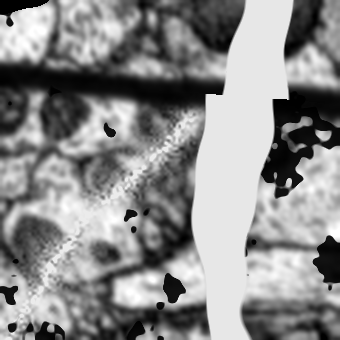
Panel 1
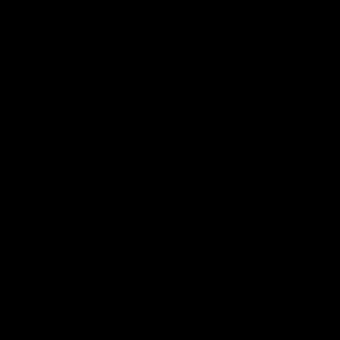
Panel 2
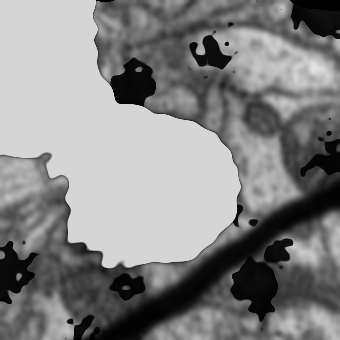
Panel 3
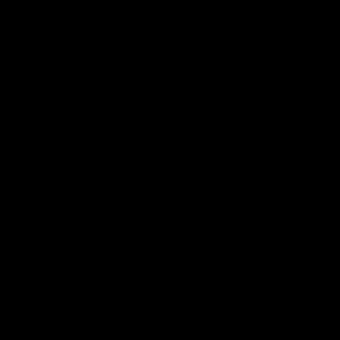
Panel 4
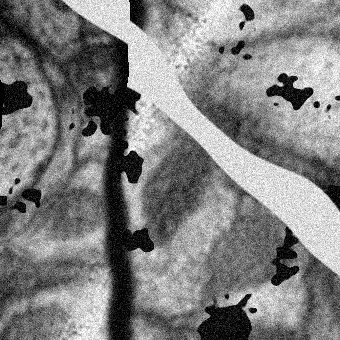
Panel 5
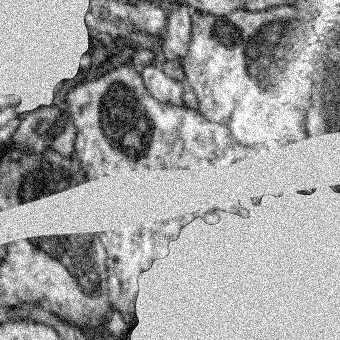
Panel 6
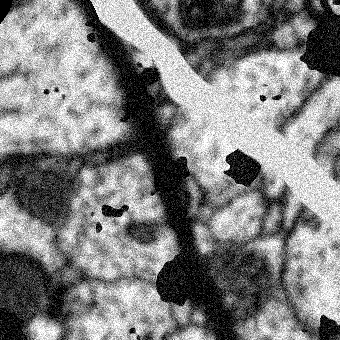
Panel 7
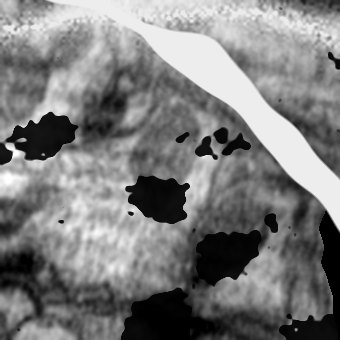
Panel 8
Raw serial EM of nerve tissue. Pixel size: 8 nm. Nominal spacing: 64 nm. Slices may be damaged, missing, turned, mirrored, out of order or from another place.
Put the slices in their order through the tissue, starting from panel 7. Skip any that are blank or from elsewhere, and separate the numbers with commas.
7, 1, 5, 8, 6, 3

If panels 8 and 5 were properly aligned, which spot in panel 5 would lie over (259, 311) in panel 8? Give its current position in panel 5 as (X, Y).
(270, 335)

